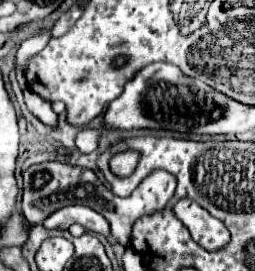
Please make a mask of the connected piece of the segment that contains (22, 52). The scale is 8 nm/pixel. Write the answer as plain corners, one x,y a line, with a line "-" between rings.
45,28
39,34
35,34
35,36
31,36
31,38
21,42
21,46
17,50
17,80
19,80
19,84
25,84
27,60
31,56
35,56
39,50
43,50
45,44
49,42
49,38
51,38
51,28

